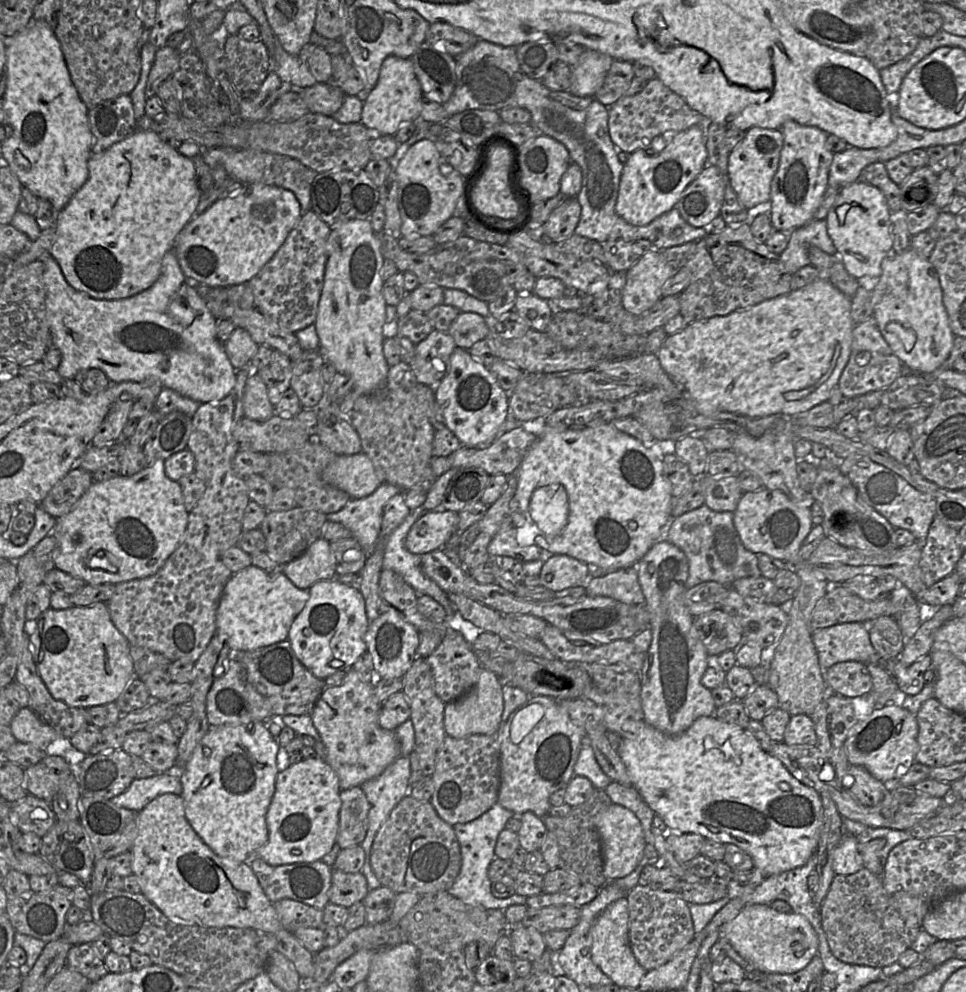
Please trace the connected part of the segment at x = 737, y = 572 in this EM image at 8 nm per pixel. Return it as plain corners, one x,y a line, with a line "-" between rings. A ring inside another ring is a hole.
703,504
672,518
667,540
681,549
688,559
689,576
685,582
686,590
706,581
731,586
739,578
761,576
757,555
743,546
734,526
733,512
717,512

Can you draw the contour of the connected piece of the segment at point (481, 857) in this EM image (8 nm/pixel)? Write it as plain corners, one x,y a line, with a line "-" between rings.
495,803
488,811
473,821
453,825
455,835
460,845
462,863
457,878
453,885
448,889
448,892
452,896
473,906
481,906
485,909
498,909
501,911
504,911
510,905
526,904
527,897
517,893
504,899
494,897
491,893
492,882
488,877
488,867
491,861
496,858
494,848
498,835
505,829
506,822
513,816
513,812
503,808
498,803

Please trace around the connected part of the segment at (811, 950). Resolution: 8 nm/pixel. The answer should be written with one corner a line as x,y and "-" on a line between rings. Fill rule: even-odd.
765,904
743,908
733,920
720,927
720,935
749,963
752,971
759,973
792,974
805,968
818,954
819,939
807,918
800,914
778,912

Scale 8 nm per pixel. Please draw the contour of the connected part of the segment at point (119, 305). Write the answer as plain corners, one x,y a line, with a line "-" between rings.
173,247
165,253
160,275
150,288
119,300
94,299
72,288
49,252
44,252
39,260
45,264
43,285
46,291
46,315
52,347
62,353
57,371
63,379
72,379
81,370
95,368
102,370
111,383
142,382
157,378
163,388
172,389
201,404
225,398
235,386
236,370
226,354
224,343
217,337
217,319
183,274

